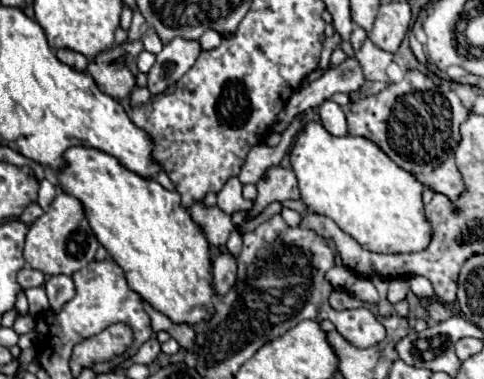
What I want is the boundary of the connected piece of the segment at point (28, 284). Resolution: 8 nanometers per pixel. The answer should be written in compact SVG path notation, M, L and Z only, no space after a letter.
M25 266L19 274L17 274L17 282L23 290L33 288L33 286L43 286L45 284L45 276L39 270L31 270L29 266Z

